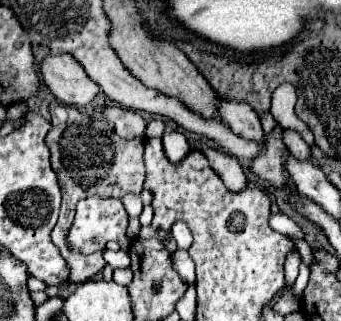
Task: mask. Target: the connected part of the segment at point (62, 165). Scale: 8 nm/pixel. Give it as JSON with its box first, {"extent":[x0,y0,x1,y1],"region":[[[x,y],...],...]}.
{"extent":[45,102,145,284],"region":[[[51,102],[49,104],[49,114],[51,114],[51,130],[47,132],[45,142],[47,142],[47,148],[51,150],[51,168],[55,170],[57,178],[59,178],[59,186],[61,186],[61,194],[63,194],[59,222],[53,228],[51,238],[53,238],[53,244],[59,248],[61,256],[69,266],[69,282],[71,284],[81,284],[81,282],[89,280],[91,276],[95,276],[99,270],[103,270],[105,260],[103,260],[103,252],[83,256],[79,252],[73,252],[69,248],[69,242],[65,242],[67,230],[71,228],[73,218],[75,218],[75,204],[85,196],[115,196],[115,198],[121,198],[125,192],[141,194],[143,178],[145,178],[145,164],[143,164],[143,144],[145,144],[145,140],[139,138],[139,136],[121,138],[121,136],[117,136],[115,128],[107,126],[103,120],[93,120],[85,112],[81,112],[79,108],[67,106],[67,104],[61,104],[61,102]]]}

